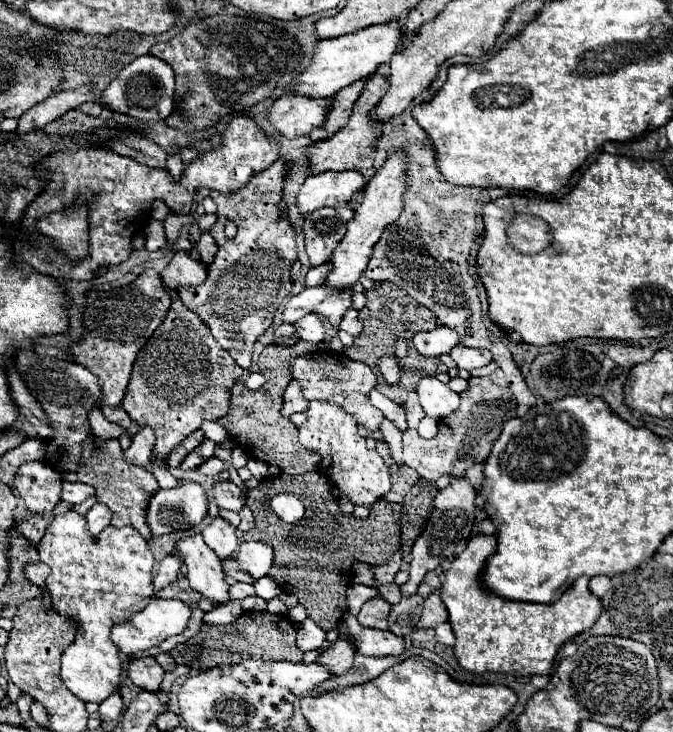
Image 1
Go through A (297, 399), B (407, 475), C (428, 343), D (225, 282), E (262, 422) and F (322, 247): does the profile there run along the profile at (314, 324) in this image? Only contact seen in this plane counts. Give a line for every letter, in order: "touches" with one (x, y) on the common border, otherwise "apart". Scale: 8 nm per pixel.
A: apart
B: apart
C: apart
D: apart
E: touches (309, 341)
F: apart

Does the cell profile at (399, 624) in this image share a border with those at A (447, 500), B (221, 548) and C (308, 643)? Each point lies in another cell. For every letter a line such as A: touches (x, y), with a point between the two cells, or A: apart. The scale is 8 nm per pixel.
A: touches (409, 595)
B: apart
C: apart

